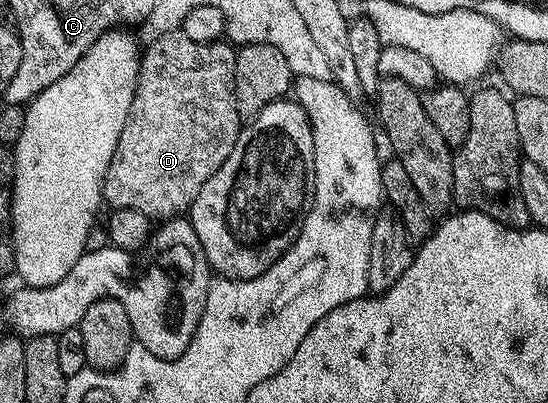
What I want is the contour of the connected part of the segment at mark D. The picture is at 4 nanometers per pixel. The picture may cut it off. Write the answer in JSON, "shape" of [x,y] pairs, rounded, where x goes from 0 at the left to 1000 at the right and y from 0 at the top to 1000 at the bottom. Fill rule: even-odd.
{"shape":[[[330,74],[308,77],[257,129],[252,208],[234,300],[219,330],[212,380],[192,424],[188,496],[203,516],[224,514],[263,529],[276,548],[301,548],[345,526],[358,479],[409,409],[445,305],[434,290],[427,238],[429,119],[418,104],[350,102]]]}

